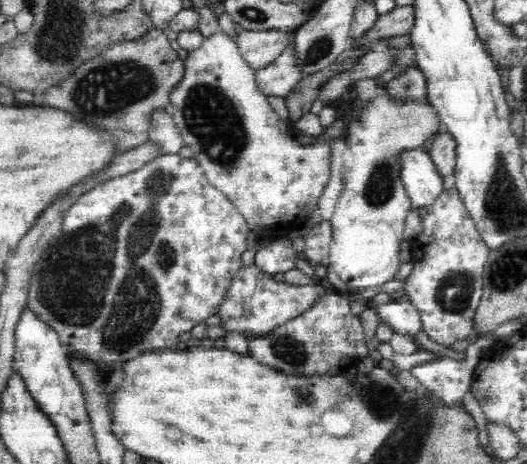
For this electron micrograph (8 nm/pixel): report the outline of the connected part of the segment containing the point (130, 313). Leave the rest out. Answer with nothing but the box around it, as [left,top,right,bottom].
[27,154,247,367]

